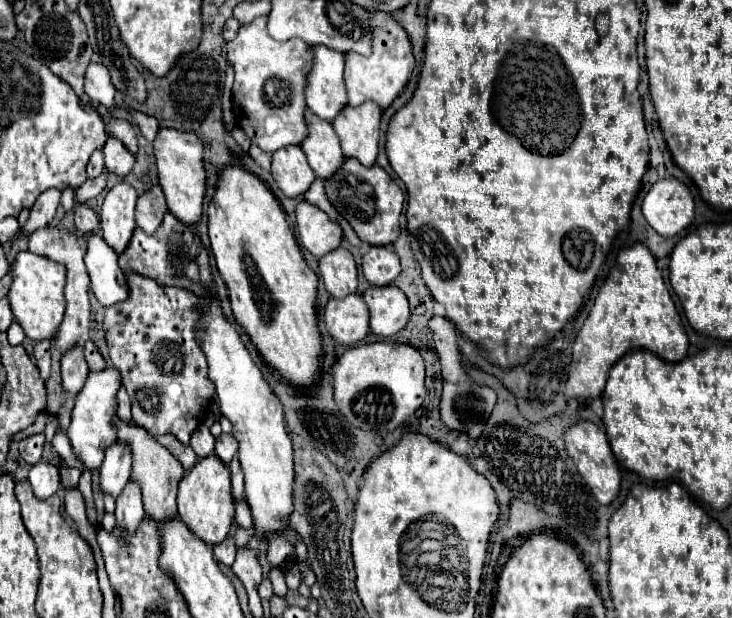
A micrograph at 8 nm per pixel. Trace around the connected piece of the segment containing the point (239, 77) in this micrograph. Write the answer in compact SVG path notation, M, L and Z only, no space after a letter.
M266 15L242 25L238 35L228 41L228 61L234 69L233 113L248 139L270 155L282 147L300 145L302 139L306 139L304 89L312 59L310 47L300 39L284 43L272 39L266 33Z

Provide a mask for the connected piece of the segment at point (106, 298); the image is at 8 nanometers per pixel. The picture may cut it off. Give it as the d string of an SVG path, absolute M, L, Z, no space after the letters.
M88 235L86 237L88 241L88 251L86 251L86 269L88 269L88 275L90 275L90 287L98 299L98 303L102 307L112 307L114 303L122 303L126 301L128 297L128 281L126 281L126 275L122 273L122 269L118 267L118 255L114 253L112 247L106 245L106 241L100 237L100 235Z

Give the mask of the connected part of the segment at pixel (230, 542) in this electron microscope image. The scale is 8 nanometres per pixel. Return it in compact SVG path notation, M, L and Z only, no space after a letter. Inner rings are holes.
M228 537L226 541L218 543L214 547L214 557L224 563L224 565L232 565L234 563L234 555L236 555L236 543L234 543L234 537Z

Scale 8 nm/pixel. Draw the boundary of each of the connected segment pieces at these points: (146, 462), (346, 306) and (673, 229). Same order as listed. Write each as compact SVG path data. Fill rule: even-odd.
M118 417L114 421L114 425L116 425L118 439L130 443L130 447L132 447L132 479L138 481L142 487L146 513L150 513L156 519L178 517L176 495L178 495L178 483L184 477L182 465L174 459L174 455L170 455L170 451L166 447L156 443L144 427L134 425L134 423L122 423Z
M360 295L330 299L324 313L326 329L340 345L356 345L368 335L368 307Z
M662 179L652 185L642 203L650 227L662 237L674 237L694 221L694 201L678 179Z

